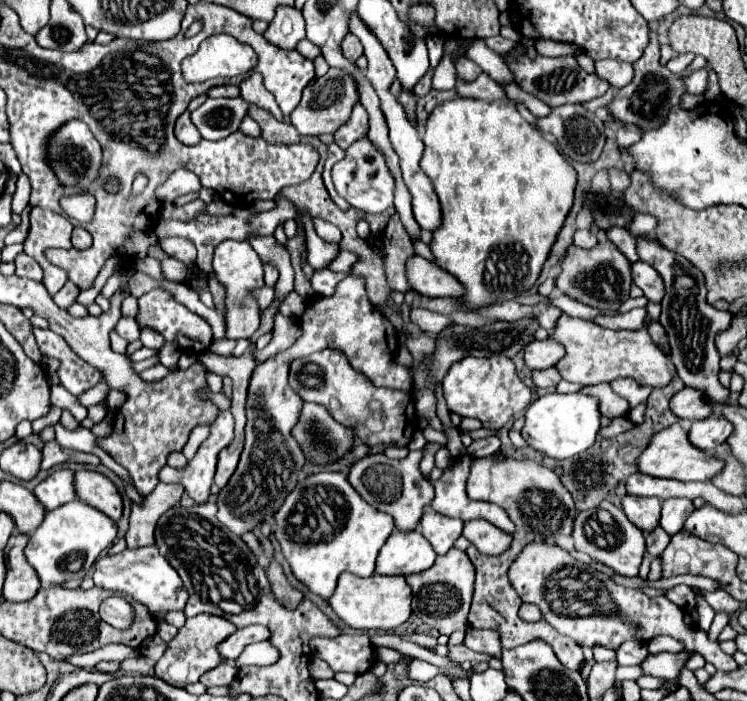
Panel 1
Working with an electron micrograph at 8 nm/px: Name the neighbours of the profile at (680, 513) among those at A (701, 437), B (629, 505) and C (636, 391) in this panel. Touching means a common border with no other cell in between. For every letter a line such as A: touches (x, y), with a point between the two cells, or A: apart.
A: apart
B: touches (660, 512)
C: apart

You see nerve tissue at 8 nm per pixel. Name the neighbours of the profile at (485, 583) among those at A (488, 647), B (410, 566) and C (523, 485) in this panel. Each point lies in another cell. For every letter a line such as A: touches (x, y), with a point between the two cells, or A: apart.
A: touches (489, 630)
B: apart
C: touches (527, 529)

